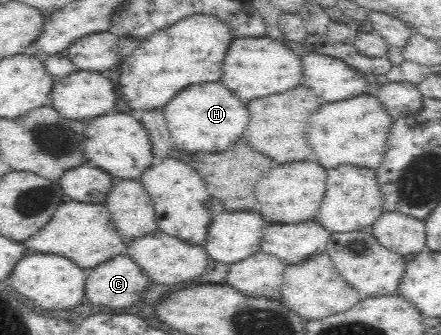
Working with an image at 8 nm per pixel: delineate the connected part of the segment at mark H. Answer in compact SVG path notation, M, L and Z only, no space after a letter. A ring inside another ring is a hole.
M220 82L188 86L180 94L176 94L176 98L172 98L172 102L164 108L164 116L174 146L190 152L222 152L232 146L248 126L246 106Z

